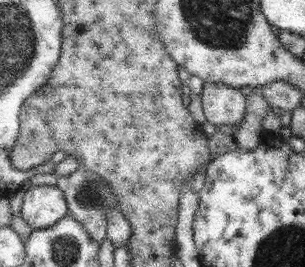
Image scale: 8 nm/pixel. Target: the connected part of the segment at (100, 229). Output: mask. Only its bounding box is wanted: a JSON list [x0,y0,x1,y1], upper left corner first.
[56,166,118,243]

